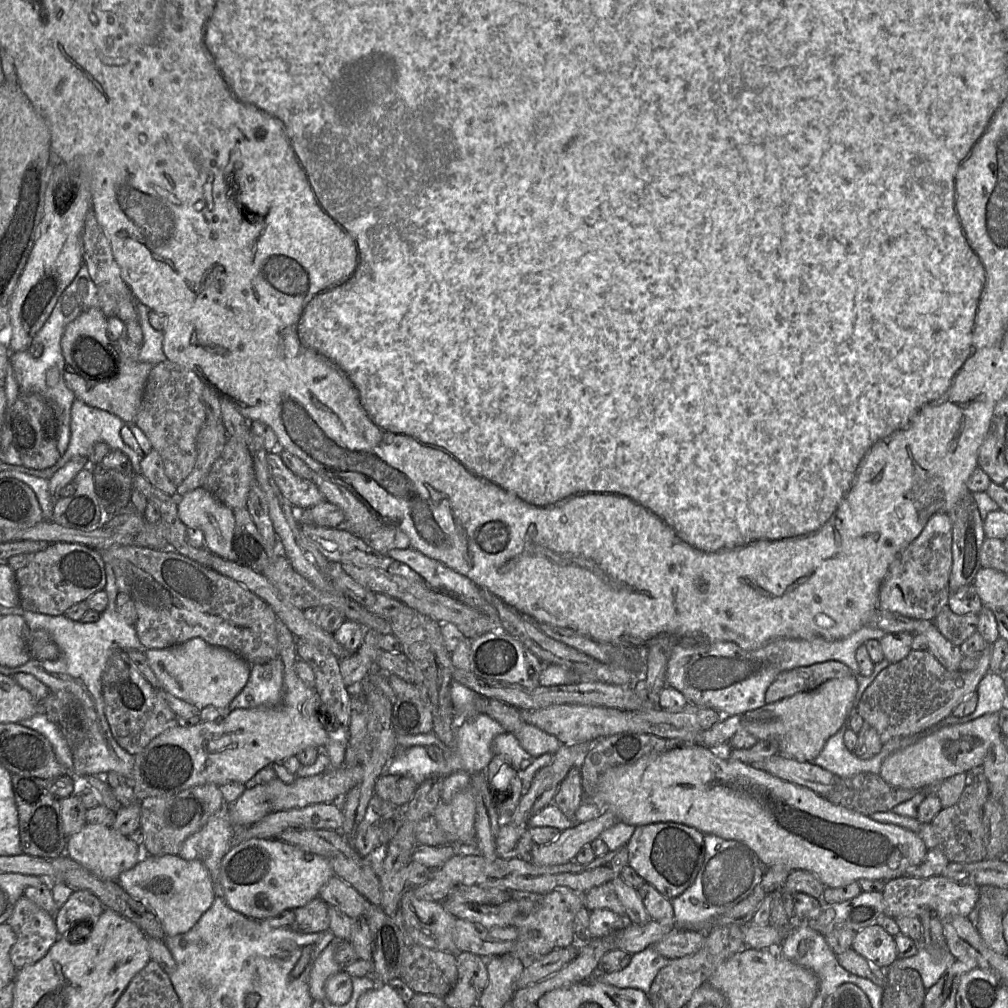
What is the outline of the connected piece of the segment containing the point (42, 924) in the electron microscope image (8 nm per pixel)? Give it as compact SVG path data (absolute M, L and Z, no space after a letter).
M25 895L18 899L6 923L17 937L10 950L10 959L17 970L42 959L60 937L54 915Z

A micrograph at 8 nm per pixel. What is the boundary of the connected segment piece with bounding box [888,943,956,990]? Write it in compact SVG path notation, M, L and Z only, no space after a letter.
M918 943L917 946L918 951L916 955L910 958L897 959L888 968L895 967L899 969L916 970L921 976L925 989L928 990L937 983L956 960L949 953L947 947L946 951L940 954L931 954L925 948L920 947Z

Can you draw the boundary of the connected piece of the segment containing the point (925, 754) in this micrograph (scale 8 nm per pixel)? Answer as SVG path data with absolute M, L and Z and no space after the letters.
M999 713L983 715L967 723L946 726L915 744L890 754L881 765L880 776L893 786L921 789L956 774L982 768L989 748L1001 734Z

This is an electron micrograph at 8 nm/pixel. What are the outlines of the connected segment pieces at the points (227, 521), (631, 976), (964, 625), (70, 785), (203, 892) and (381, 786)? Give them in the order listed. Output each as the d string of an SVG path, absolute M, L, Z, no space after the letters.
M198 487L177 499L177 511L181 521L188 527L200 529L204 534L204 547L211 553L229 561L235 560L232 540L235 529L233 510L221 503L207 489Z
M653 944L643 951L633 954L629 965L624 969L613 973L597 971L595 977L603 983L617 988L635 988L649 994L657 974L670 961L670 959L661 956Z
M946 605L933 620L939 632L958 647L977 631L978 623L978 614L958 615L951 611L949 605Z
M12 774L12 788L18 810L19 834L21 848L24 854L52 860L66 853L67 839L69 836L64 832L61 807L63 801L77 791L79 781L69 775L51 779L41 779L32 776Z
M179 855L147 856L133 868L122 872L116 882L131 897L142 903L155 914L161 927L168 936L188 932L211 907L215 894L207 868L198 860L184 860Z
M384 773L375 782L374 795L394 805L405 807L417 788L417 783L411 777Z

